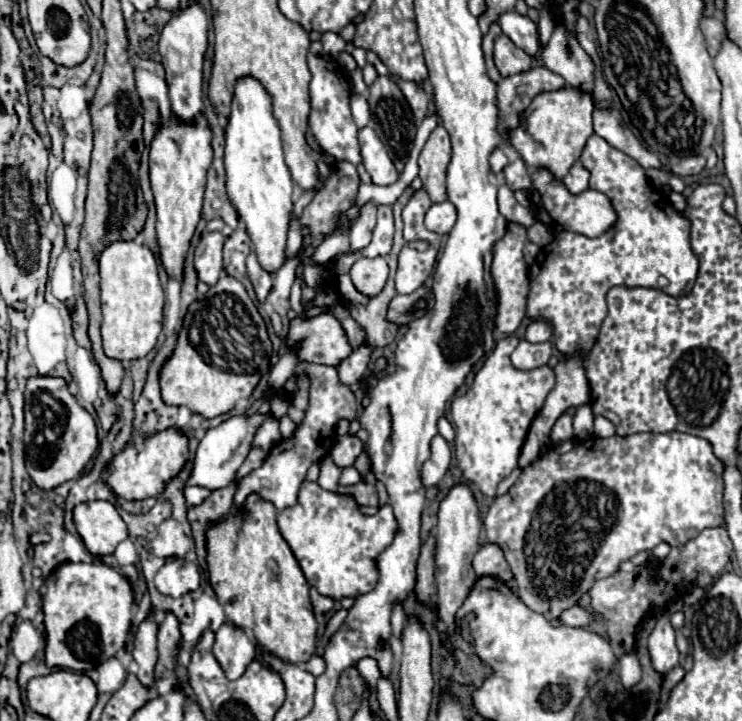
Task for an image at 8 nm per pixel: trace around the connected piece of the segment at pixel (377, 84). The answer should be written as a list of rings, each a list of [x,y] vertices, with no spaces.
[[[379,76],[371,86],[369,86],[369,108],[371,108],[371,114],[375,118],[375,132],[379,136],[379,140],[385,144],[397,172],[401,174],[407,160],[409,160],[409,150],[413,146],[413,140],[415,140],[415,122],[413,122],[413,114],[411,114],[411,108],[401,92],[401,88],[395,84],[393,78],[389,76]]]

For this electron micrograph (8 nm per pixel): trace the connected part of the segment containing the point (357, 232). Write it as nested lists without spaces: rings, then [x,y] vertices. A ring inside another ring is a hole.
[[[365,204],[361,208],[361,216],[353,224],[351,234],[349,234],[349,242],[351,242],[351,250],[353,252],[361,252],[361,248],[367,248],[367,244],[371,240],[371,234],[373,234],[373,224],[377,222],[375,214],[377,214],[377,206],[375,204]]]

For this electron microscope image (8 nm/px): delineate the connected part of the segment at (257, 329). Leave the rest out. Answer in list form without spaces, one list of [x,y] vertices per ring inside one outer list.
[[[223,276],[205,296],[191,304],[173,356],[161,370],[161,396],[165,404],[187,406],[205,418],[227,414],[239,398],[249,398],[261,376],[269,372],[271,340],[265,320],[257,312],[245,286]]]

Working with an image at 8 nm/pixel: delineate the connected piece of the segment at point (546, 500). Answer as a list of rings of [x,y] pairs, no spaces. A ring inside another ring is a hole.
[[[643,432],[643,434],[631,434],[631,436],[593,438],[591,442],[575,444],[575,448],[571,452],[565,452],[565,454],[555,454],[551,450],[543,452],[533,464],[523,468],[521,476],[517,478],[517,482],[509,488],[509,492],[505,496],[495,498],[495,502],[491,504],[491,508],[489,508],[489,512],[483,520],[483,526],[485,526],[485,532],[487,532],[487,540],[491,544],[497,544],[503,550],[505,560],[509,562],[513,578],[519,586],[521,600],[531,610],[543,614],[547,620],[553,620],[553,618],[559,618],[559,614],[565,608],[571,608],[573,604],[577,604],[579,598],[591,588],[591,584],[597,578],[605,578],[609,574],[617,572],[619,562],[629,560],[633,554],[637,554],[641,550],[653,550],[661,542],[667,542],[671,546],[681,546],[687,540],[695,538],[701,530],[721,526],[723,524],[723,490],[725,490],[723,472],[725,472],[725,464],[713,454],[713,448],[711,448],[709,440],[693,436],[693,434],[683,434],[683,432],[651,434],[651,432]]]

